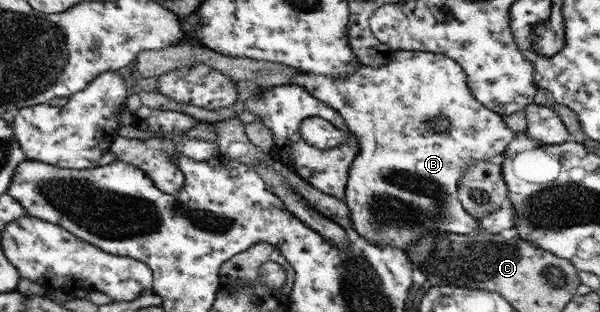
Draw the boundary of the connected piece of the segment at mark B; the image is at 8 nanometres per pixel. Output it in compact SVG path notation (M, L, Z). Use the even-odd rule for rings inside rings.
M398 51L394 52L393 59L389 59L389 63L381 64L381 67L370 67L363 65L362 69L357 71L355 75L349 75L347 79L335 79L335 77L327 77L325 75L315 75L306 72L297 73L297 77L289 84L294 84L305 88L315 100L323 102L323 104L335 108L338 114L345 119L345 124L351 132L356 133L359 138L358 155L354 159L349 171L349 181L346 183L346 197L344 203L350 209L350 220L352 221L352 229L350 232L354 234L366 236L370 240L371 245L383 247L389 245L391 247L402 249L403 251L410 249L416 241L426 233L432 231L445 231L459 235L467 235L479 233L481 220L467 212L463 207L462 201L458 197L458 186L461 184L463 170L471 165L473 161L487 161L493 159L496 155L501 154L511 142L514 141L515 132L506 123L504 116L499 112L487 109L486 105L475 100L474 93L471 92L469 79L465 69L457 61L450 59L450 56L431 53L427 51ZM433 118L447 118L449 122L449 130L447 132L435 132L433 129Z

